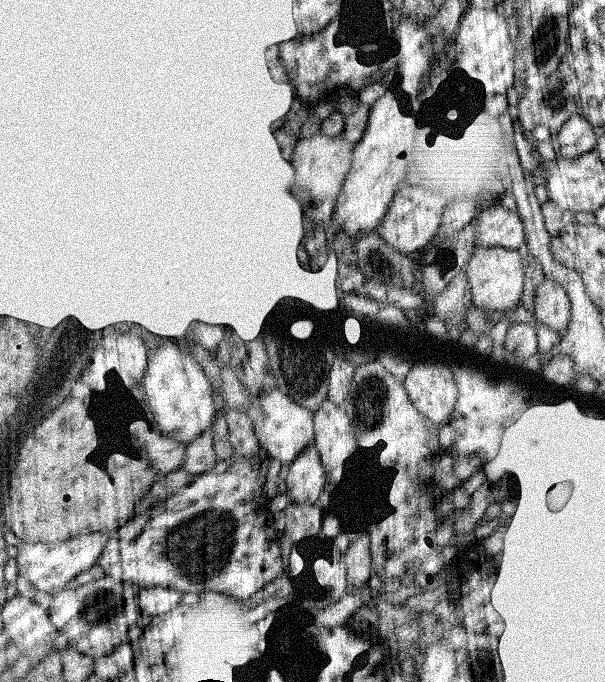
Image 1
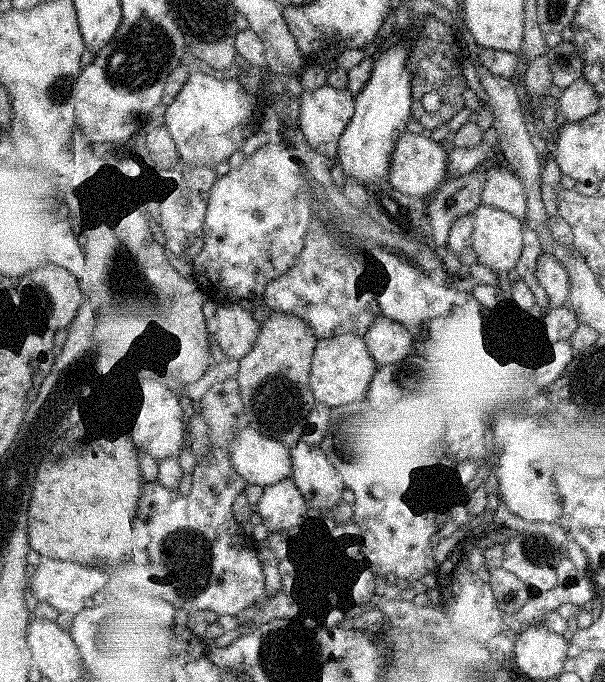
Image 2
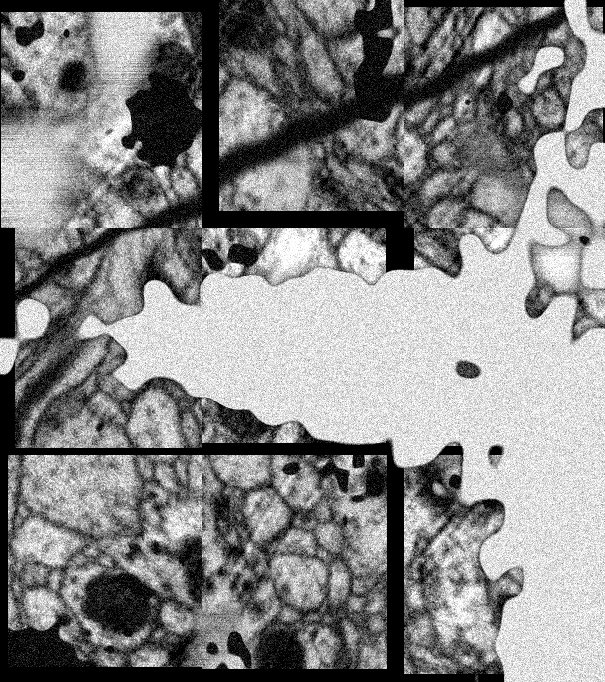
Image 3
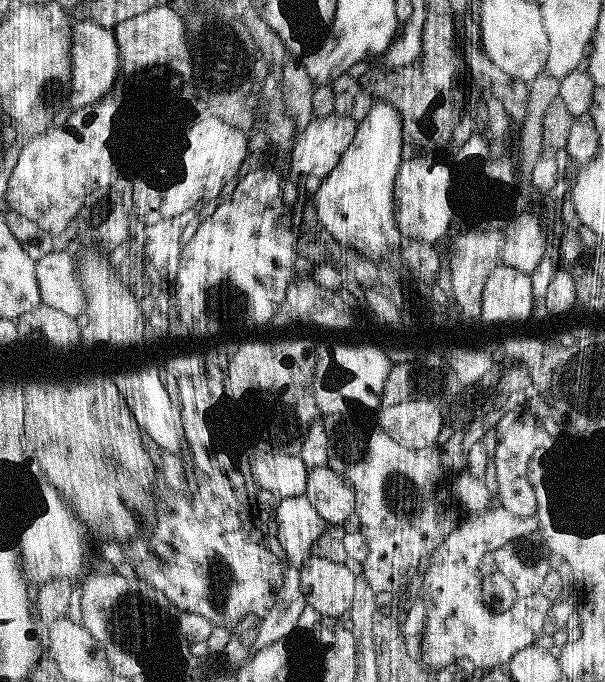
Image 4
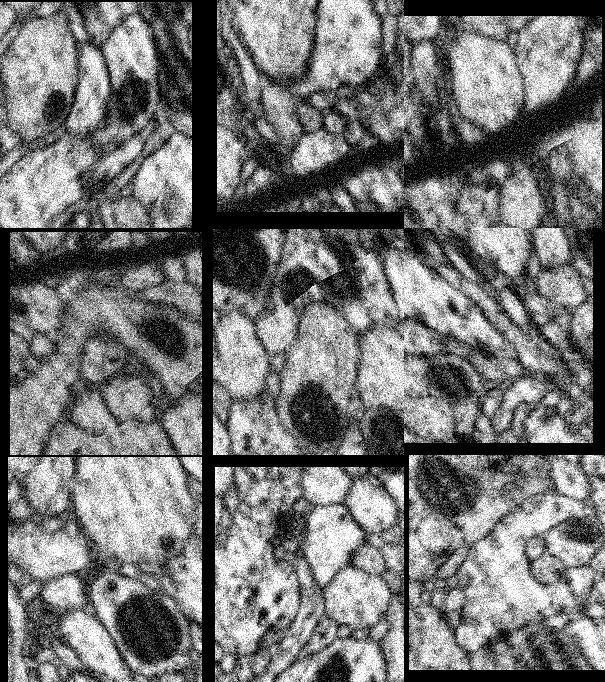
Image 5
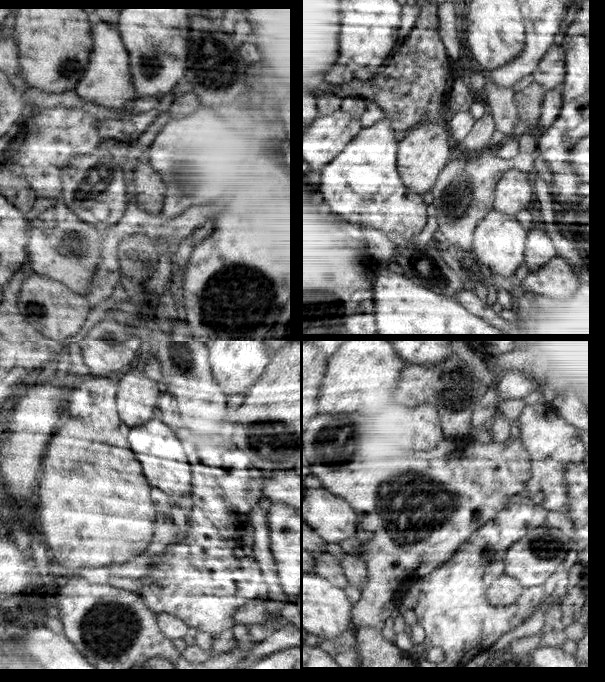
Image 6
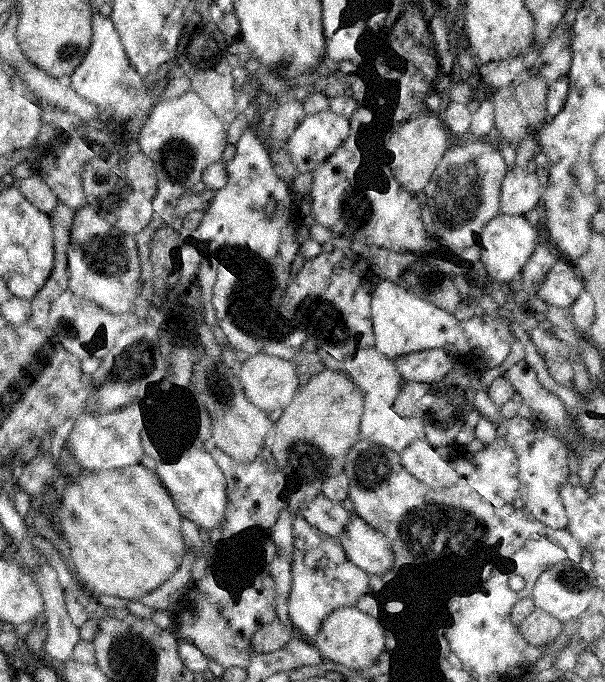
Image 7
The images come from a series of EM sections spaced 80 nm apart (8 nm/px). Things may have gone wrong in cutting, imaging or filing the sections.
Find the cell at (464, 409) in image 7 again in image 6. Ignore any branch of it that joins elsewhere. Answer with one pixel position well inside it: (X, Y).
(452, 387)

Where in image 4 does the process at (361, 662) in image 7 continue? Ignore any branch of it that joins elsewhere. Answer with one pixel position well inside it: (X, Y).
(333, 589)

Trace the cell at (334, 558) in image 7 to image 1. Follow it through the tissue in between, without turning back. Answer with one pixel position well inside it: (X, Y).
(306, 478)

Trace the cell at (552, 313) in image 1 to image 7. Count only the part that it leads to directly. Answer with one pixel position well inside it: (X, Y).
(560, 288)

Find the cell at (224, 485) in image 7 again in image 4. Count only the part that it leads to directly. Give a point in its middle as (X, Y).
(141, 385)

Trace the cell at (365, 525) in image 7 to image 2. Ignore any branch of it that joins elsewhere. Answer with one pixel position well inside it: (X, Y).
(316, 475)

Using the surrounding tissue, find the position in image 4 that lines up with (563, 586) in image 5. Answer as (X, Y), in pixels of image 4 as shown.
(516, 618)

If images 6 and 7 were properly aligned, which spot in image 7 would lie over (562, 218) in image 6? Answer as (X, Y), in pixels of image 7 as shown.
(567, 219)

